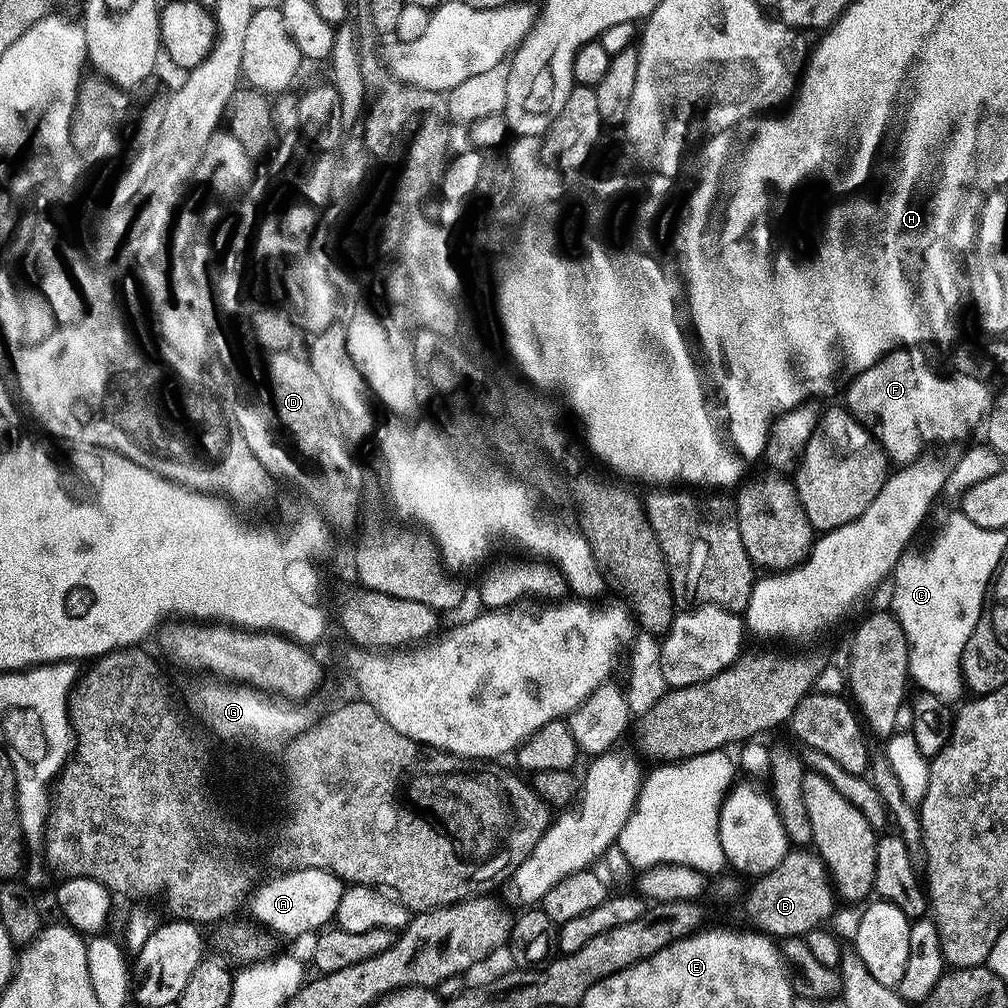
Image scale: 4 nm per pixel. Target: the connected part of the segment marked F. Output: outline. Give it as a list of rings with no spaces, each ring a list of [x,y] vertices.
[[[924,346],[893,352],[847,389],[848,411],[864,422],[876,420],[877,426],[880,427],[878,438],[893,465],[905,466],[915,463],[928,452],[927,448],[931,444],[956,444],[959,440],[966,439],[979,424],[981,427],[987,421],[994,407],[994,392],[992,396],[991,390],[984,385],[987,383],[979,375],[951,372],[936,352],[939,351],[929,350]]]

